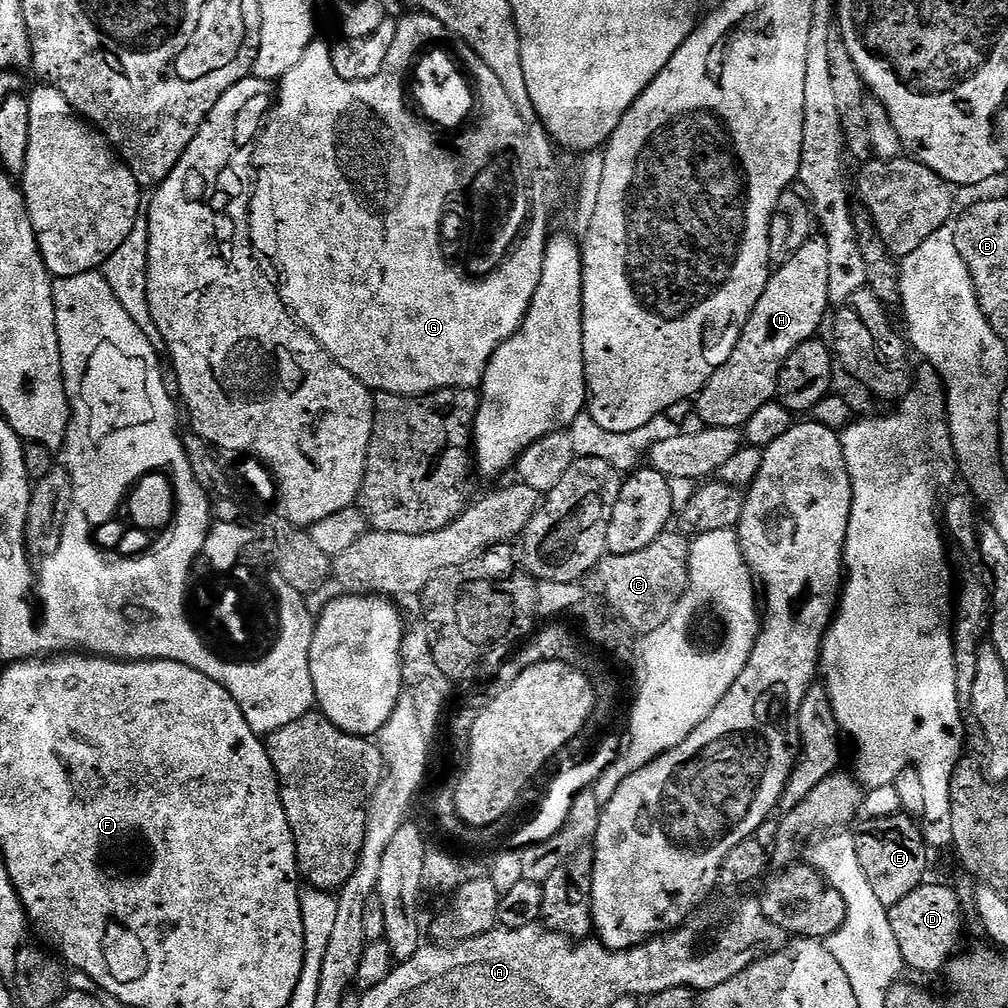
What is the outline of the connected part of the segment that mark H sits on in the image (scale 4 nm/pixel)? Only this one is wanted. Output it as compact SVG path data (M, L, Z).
M813 238L790 258L790 262L779 265L769 275L766 290L762 290L762 298L758 298L758 306L750 314L742 334L738 338L738 346L726 358L726 362L714 375L704 383L699 396L695 397L696 416L705 428L739 428L743 429L755 412L766 402L770 402L776 395L778 378L786 358L802 342L813 339L816 332L824 324L824 315L830 312L828 303L828 287L830 286L830 250L826 250L826 242L822 238Z

